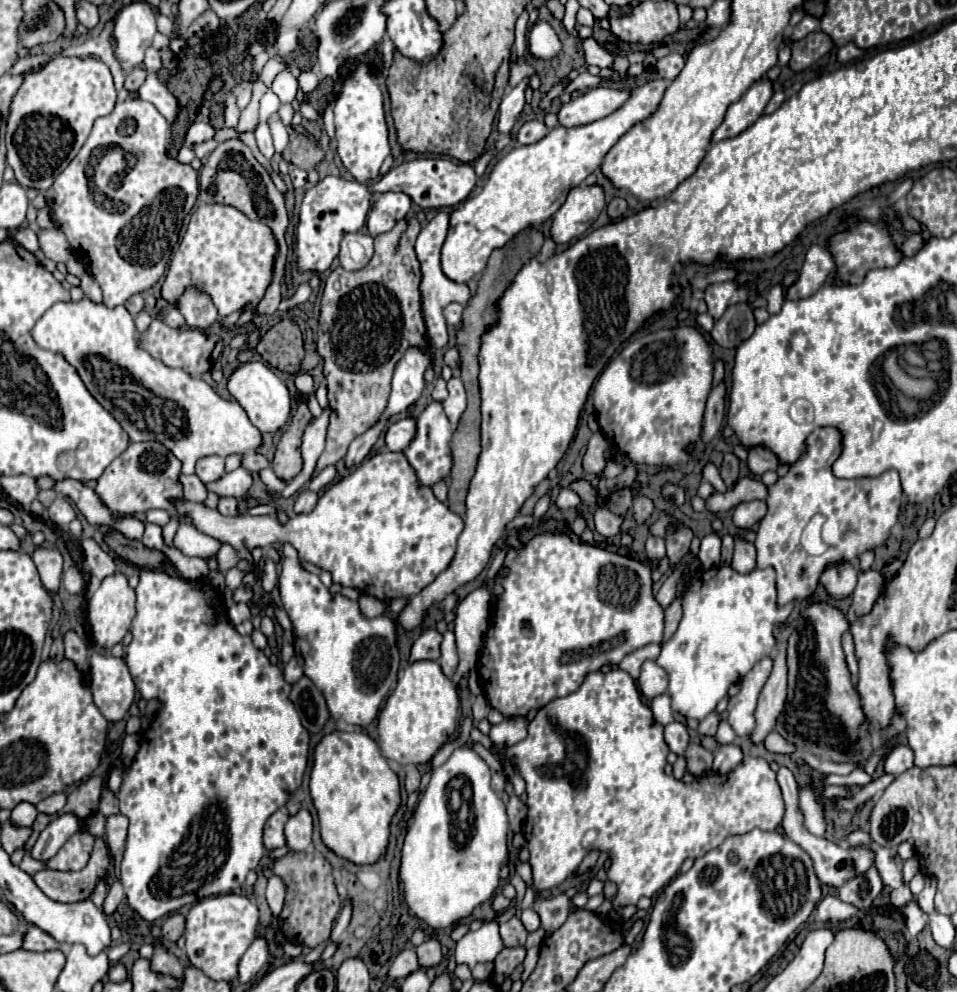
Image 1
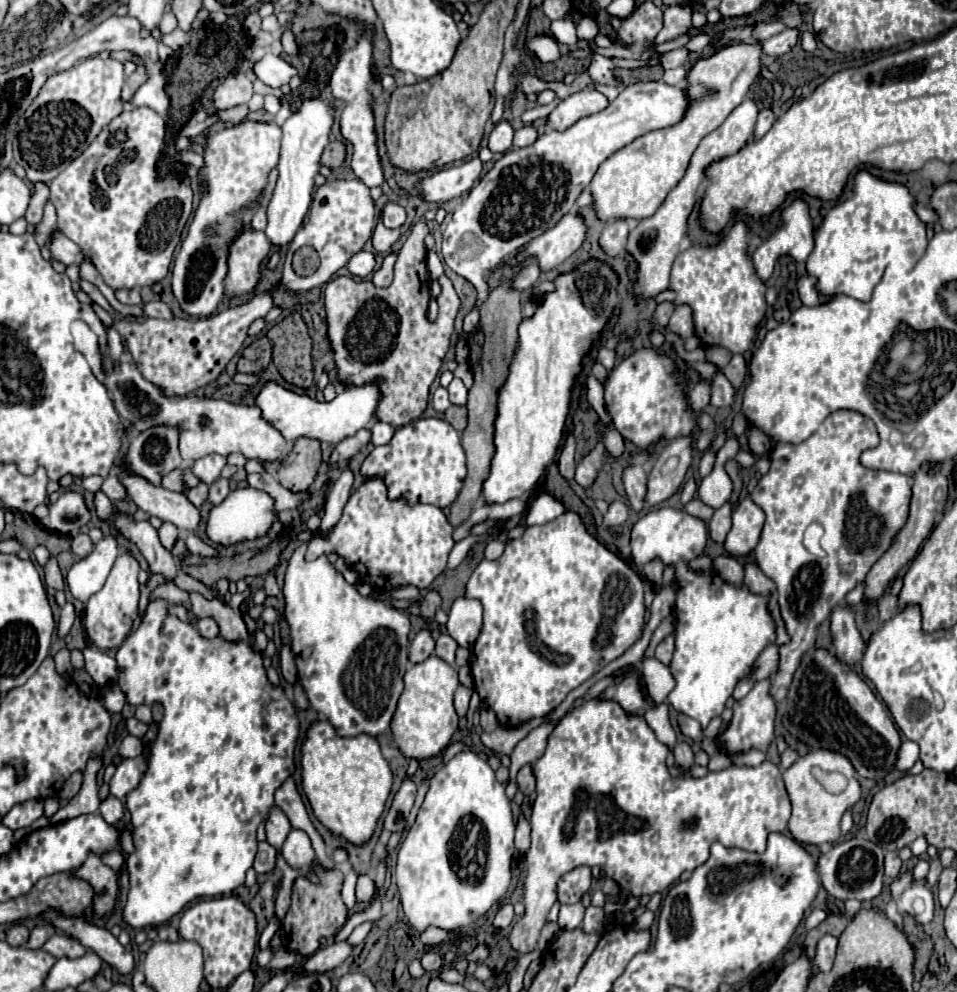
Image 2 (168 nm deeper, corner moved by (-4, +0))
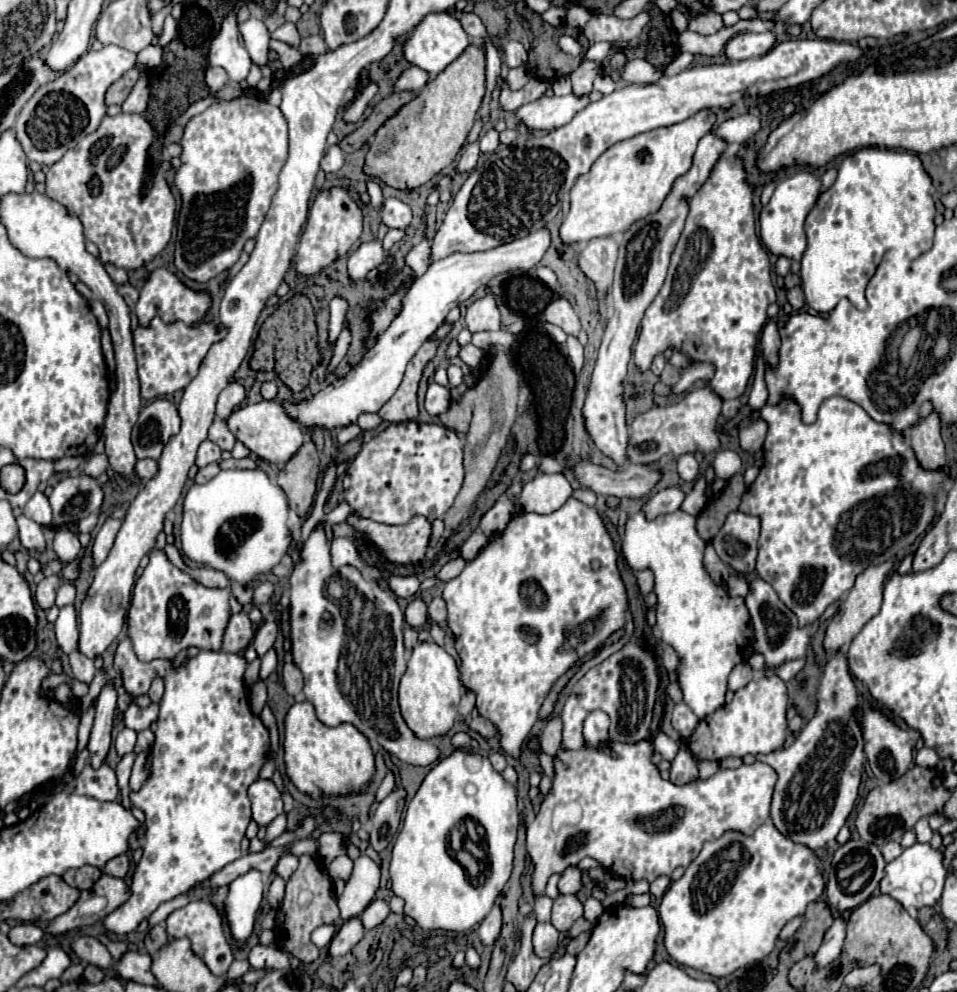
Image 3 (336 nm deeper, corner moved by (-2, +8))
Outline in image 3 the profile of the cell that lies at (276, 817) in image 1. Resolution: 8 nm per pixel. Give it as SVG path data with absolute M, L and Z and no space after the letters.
M258 779L248 789L248 797L252 801L252 817L258 827L268 827L278 815L284 813L282 795L272 781Z

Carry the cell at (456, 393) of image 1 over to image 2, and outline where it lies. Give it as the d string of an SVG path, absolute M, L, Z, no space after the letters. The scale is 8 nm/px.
M452 379L452 383L448 385L448 393L450 393L450 403L454 403L454 405L466 405L468 389L464 387L464 383L460 379Z

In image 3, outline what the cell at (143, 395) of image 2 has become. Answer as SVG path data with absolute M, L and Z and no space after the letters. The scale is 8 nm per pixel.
M260 401L254 405L238 407L230 413L226 419L228 429L234 433L238 441L242 441L252 453L256 453L260 459L266 459L276 465L284 465L302 445L304 433L296 421L286 417L284 409L280 407L278 401Z

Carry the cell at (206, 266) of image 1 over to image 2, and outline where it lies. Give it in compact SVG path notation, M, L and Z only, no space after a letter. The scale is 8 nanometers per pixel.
M246 227L232 243L226 275L226 299L250 293L260 279L260 265L266 261L270 241L262 231Z

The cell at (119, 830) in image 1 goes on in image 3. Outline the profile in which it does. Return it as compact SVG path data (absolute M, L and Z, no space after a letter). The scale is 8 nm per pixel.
M88 763L84 771L78 775L74 785L78 795L88 795L98 801L116 801L120 795L120 789L116 785L114 769L102 763L100 769L92 769Z

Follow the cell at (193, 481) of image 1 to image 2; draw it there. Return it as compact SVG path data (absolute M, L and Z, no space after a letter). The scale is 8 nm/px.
M174 469L172 473L162 477L162 487L166 487L168 491L184 491L184 483L182 483L182 469Z

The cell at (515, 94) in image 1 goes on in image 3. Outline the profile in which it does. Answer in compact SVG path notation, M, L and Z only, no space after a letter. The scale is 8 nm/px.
M490 127L484 135L482 135L482 139L480 139L480 151L484 151L484 153L492 153L492 151L496 151L498 147L500 147L500 139L498 139L498 131L494 129L494 127Z

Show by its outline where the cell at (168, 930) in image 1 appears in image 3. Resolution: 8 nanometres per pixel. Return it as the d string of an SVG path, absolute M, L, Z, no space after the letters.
M162 925L152 927L152 929L148 931L148 935L146 935L144 943L146 943L148 953L150 953L150 955L154 955L154 953L156 953L162 945L166 945L166 943L168 943L168 933L166 933L166 927L162 927Z

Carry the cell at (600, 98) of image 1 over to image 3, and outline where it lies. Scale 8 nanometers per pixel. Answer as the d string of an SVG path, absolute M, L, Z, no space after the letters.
M568 93L568 95L564 95L564 97L540 97L538 101L532 101L532 103L526 103L526 105L522 105L516 113L514 113L514 119L516 121L520 121L520 123L524 123L524 125L528 125L530 129L556 129L556 127L562 127L562 125L566 125L578 111L582 111L586 105L590 103L590 99L588 99L588 95L582 95L582 97L578 97L578 95L574 95L574 93Z

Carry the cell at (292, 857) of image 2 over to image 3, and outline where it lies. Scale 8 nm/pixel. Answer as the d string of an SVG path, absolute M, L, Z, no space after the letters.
M294 853L282 855L280 861L278 861L278 865L276 865L276 873L282 875L284 879L290 879L290 875L292 875L292 873L296 871L296 867L298 867L298 861L300 861L300 857L296 857Z

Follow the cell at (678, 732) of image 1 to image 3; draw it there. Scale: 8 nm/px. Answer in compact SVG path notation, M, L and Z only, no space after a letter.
M682 745L676 759L672 761L672 769L670 769L670 781L674 781L676 785L684 785L690 783L698 777L698 767L696 767L696 757L692 755L692 751Z

